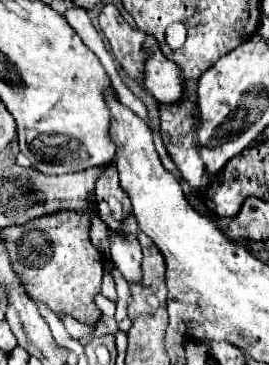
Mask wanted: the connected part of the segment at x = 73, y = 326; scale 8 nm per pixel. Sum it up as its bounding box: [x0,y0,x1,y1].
[60,315,92,339]

